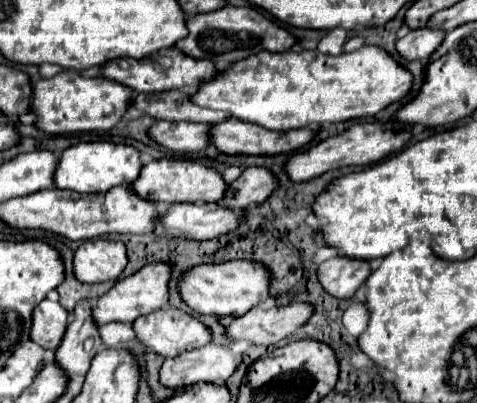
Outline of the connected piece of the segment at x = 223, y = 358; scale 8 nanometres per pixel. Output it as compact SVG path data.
M206 344L166 360L160 370L160 380L166 386L186 386L192 382L226 382L240 366L242 354L234 354L228 346Z

